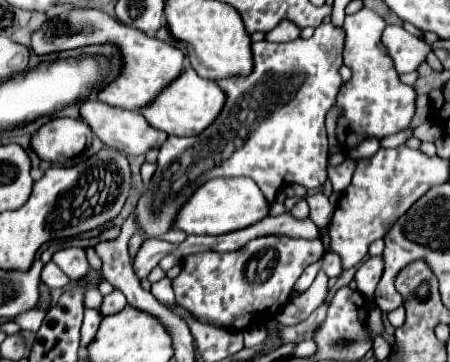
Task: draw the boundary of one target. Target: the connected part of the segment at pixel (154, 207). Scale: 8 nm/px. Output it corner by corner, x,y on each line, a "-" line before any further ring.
332,24
318,26
312,38
298,38
292,42
256,42
252,44
254,52
254,70
246,78
224,78
218,84
228,94
226,106
222,114
216,118
212,126
208,126
202,134
190,138
168,138
158,154
158,168
138,200
136,206
136,224
142,234
148,238
158,238
172,230
172,220
176,220
176,212
180,212
180,204
200,188
206,180
218,176
248,176
252,178
264,196
274,202
276,192
284,184
302,184
306,188
318,188
326,182
328,170
328,136
324,118
332,108
342,78
338,68
342,64
342,46
344,46
344,30
334,28

